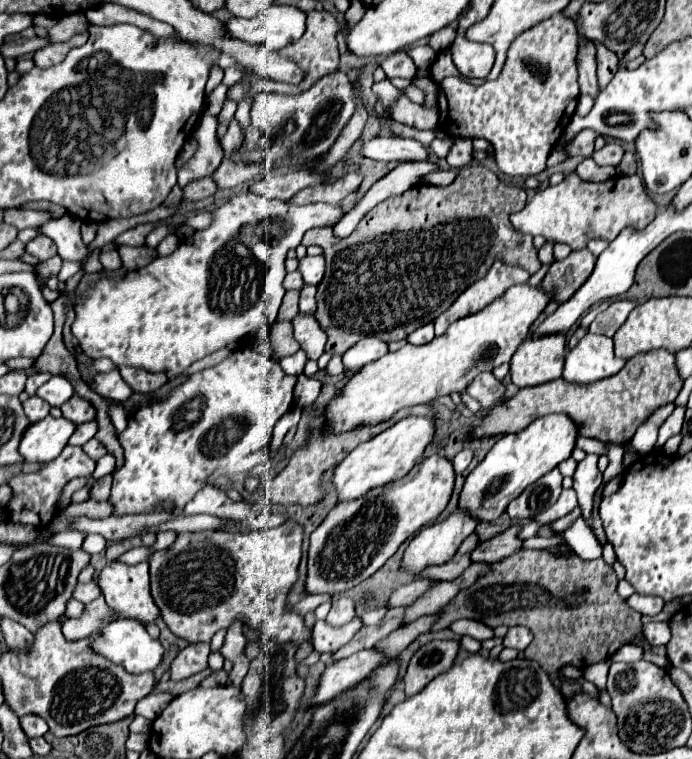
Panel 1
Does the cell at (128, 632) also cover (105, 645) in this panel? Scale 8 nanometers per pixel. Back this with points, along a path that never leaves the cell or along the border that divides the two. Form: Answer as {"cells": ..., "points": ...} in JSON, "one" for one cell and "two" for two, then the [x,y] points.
{"cells":"one","points":[[116,642]]}

